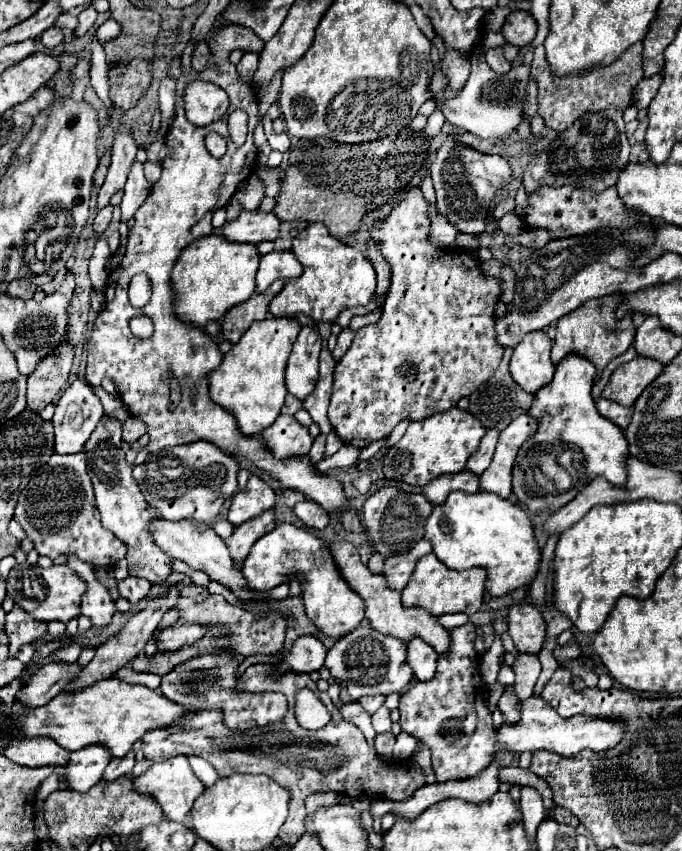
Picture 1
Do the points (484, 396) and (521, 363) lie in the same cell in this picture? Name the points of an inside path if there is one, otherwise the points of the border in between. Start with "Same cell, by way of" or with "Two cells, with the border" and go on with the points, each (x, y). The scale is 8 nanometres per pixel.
Two cells, with the border (513, 349), (509, 363), (510, 374), (522, 390), (534, 395)

